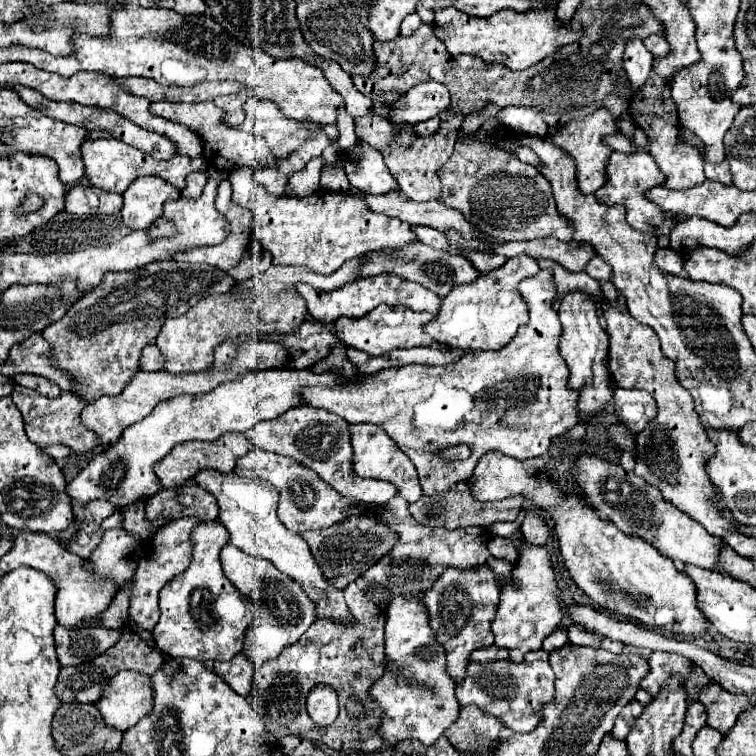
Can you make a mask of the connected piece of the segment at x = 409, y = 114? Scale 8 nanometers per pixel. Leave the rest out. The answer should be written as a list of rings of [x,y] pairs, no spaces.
[[[425,81],[409,89],[393,103],[395,111],[389,117],[389,121],[393,121],[395,127],[401,127],[403,123],[419,123],[435,117],[447,107],[449,107],[447,87],[437,81]]]

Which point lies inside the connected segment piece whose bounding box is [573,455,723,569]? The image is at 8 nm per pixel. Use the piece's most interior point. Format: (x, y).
(636, 507)

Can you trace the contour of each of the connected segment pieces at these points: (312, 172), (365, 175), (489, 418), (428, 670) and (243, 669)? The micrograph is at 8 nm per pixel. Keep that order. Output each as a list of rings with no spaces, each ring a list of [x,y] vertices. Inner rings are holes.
[[[315,157],[305,165],[305,169],[291,173],[289,183],[287,183],[287,195],[305,197],[305,195],[311,195],[313,191],[317,191],[321,167],[323,167],[323,159]]]
[[[357,141],[351,149],[345,151],[341,163],[349,183],[369,195],[385,195],[385,191],[397,189],[397,181],[385,167],[379,151],[369,147],[369,143]]]
[[[541,269],[535,277],[519,283],[519,291],[529,307],[529,323],[517,331],[517,335],[501,349],[501,351],[479,351],[465,353],[463,359],[451,365],[405,365],[381,369],[369,377],[363,377],[355,385],[341,387],[303,387],[301,397],[311,407],[321,407],[331,413],[341,415],[347,423],[375,423],[383,427],[383,431],[397,443],[397,447],[413,461],[419,473],[419,481],[423,493],[427,497],[445,495],[455,483],[467,481],[473,475],[477,461],[487,451],[503,451],[513,459],[531,459],[547,453],[553,437],[571,429],[577,417],[577,391],[567,387],[569,369],[565,361],[559,357],[559,337],[561,323],[557,313],[551,309],[551,301],[555,297],[553,275],[549,269]],[[455,440],[473,447],[473,453],[465,461],[443,461],[437,459],[433,451],[439,451],[447,445],[454,445]]]
[[[391,599],[385,625],[385,655],[387,671],[369,689],[371,697],[385,711],[381,725],[385,743],[395,745],[401,739],[417,739],[423,745],[433,745],[443,731],[457,721],[459,703],[455,699],[455,683],[445,671],[445,649],[433,639],[429,615],[425,615],[419,599]],[[429,687],[433,687],[433,691],[429,691]]]
[[[245,651],[235,655],[231,661],[225,661],[225,663],[211,661],[211,663],[207,663],[207,667],[213,673],[217,673],[241,697],[249,697],[251,695],[251,683],[253,683],[255,665],[245,655]]]

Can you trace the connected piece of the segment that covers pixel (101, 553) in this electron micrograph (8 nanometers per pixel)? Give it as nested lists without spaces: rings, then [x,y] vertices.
[[[109,529],[101,545],[91,553],[87,563],[101,575],[115,579],[117,585],[133,577],[141,559],[141,543],[125,529]]]

